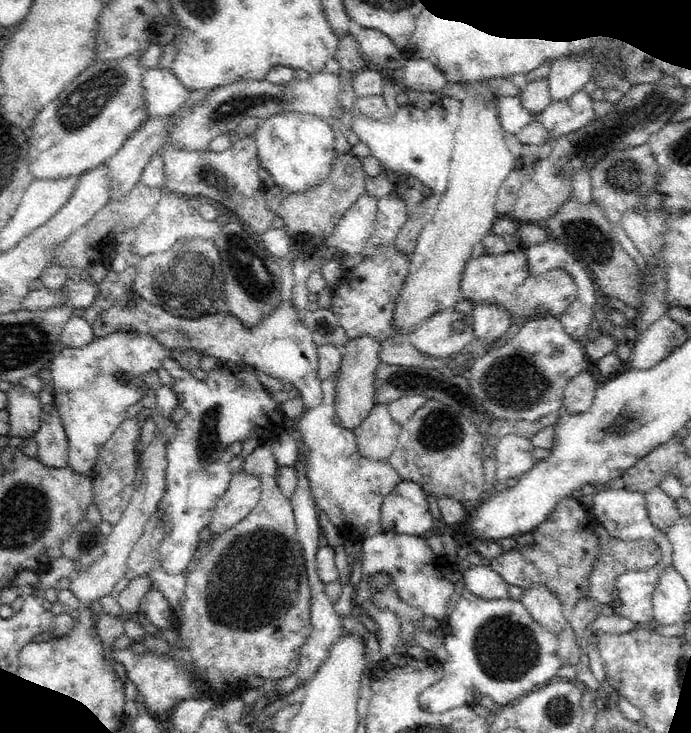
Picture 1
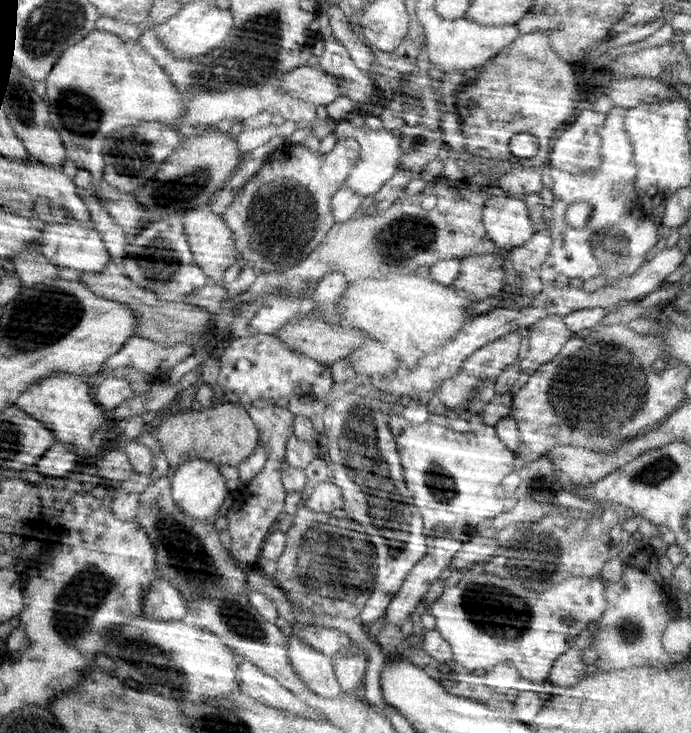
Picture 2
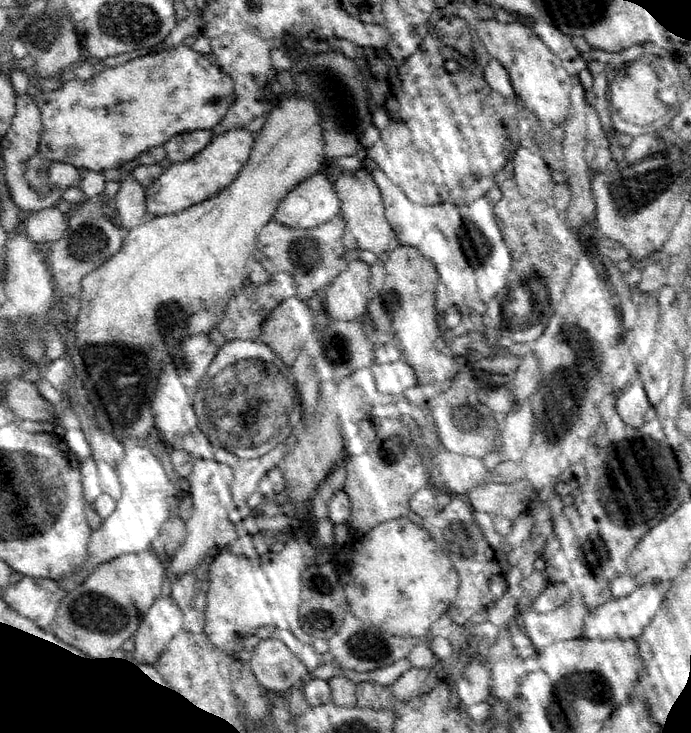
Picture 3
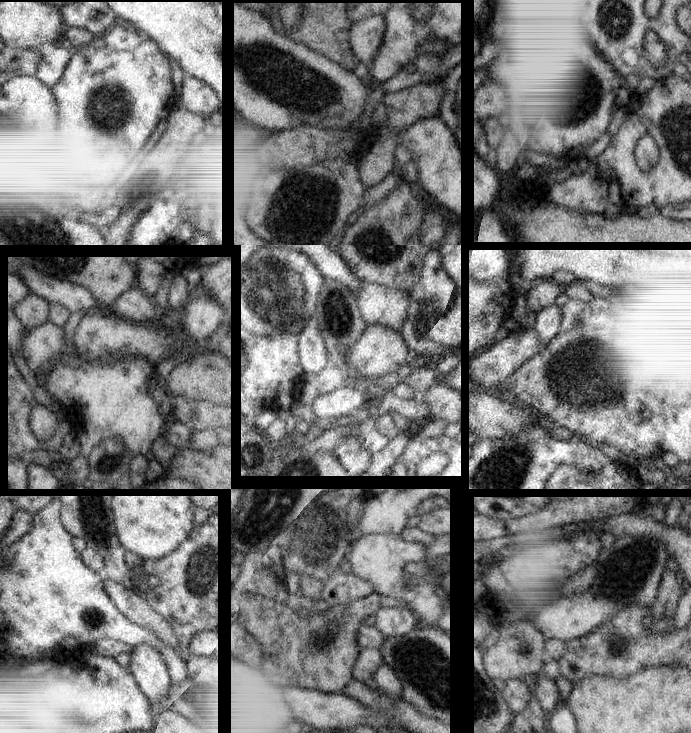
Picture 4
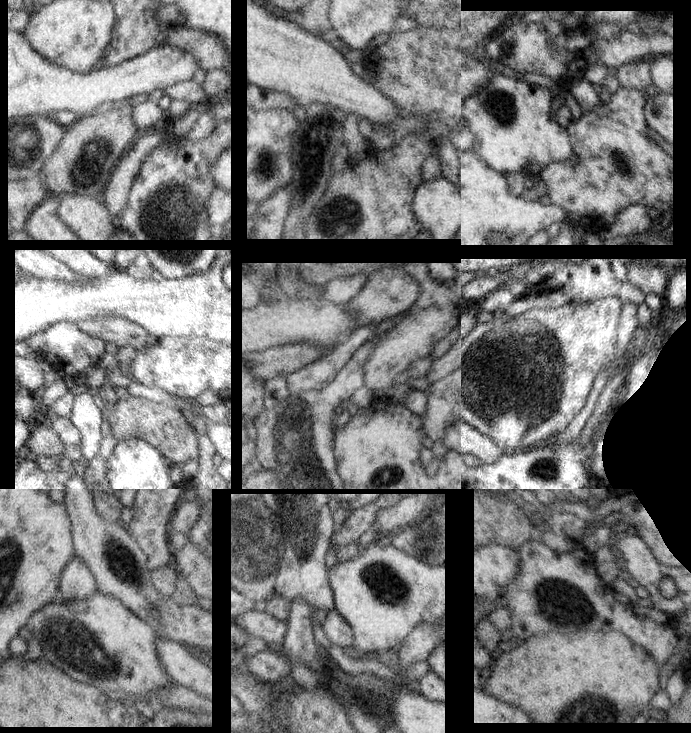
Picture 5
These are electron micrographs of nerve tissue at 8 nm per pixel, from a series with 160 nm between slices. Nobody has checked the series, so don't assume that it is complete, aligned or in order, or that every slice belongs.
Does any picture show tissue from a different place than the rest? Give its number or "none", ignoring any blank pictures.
none

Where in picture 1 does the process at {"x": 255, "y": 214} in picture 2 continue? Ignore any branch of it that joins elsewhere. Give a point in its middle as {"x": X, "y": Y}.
{"x": 497, "y": 281}

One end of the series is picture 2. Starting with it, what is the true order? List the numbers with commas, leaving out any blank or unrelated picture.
2, 5, 1, 4, 3

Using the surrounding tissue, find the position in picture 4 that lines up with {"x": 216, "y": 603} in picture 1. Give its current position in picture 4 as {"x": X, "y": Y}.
{"x": 623, "y": 403}

